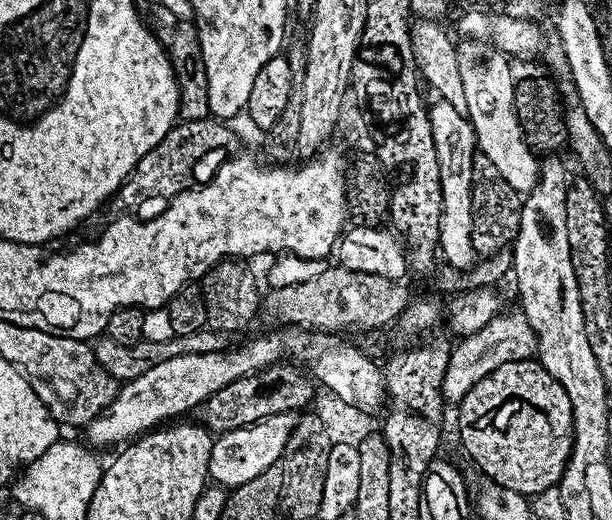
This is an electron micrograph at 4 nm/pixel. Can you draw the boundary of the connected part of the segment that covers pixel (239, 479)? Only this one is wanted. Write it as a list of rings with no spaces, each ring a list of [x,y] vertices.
[[[296,412],[274,414],[261,422],[218,436],[211,445],[208,478],[218,486],[234,489],[254,481],[265,469],[276,465],[283,456],[284,447],[298,419]]]

